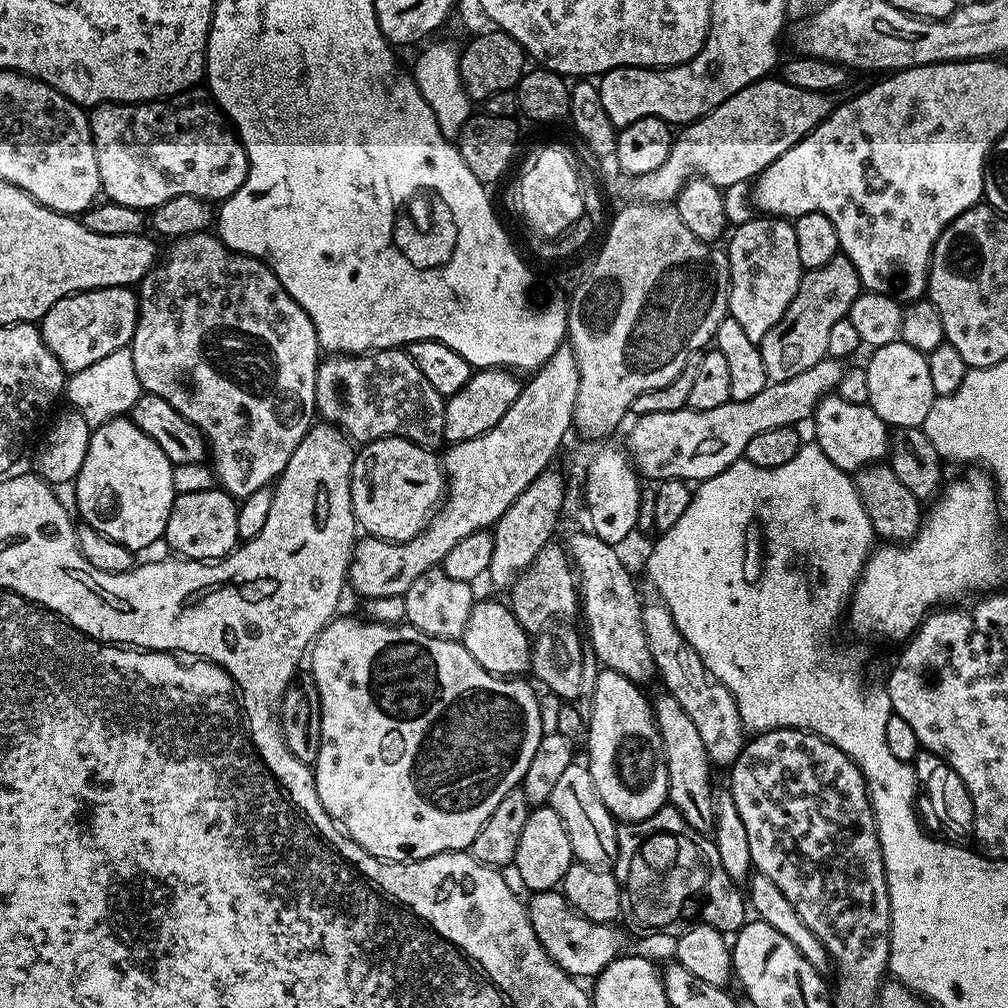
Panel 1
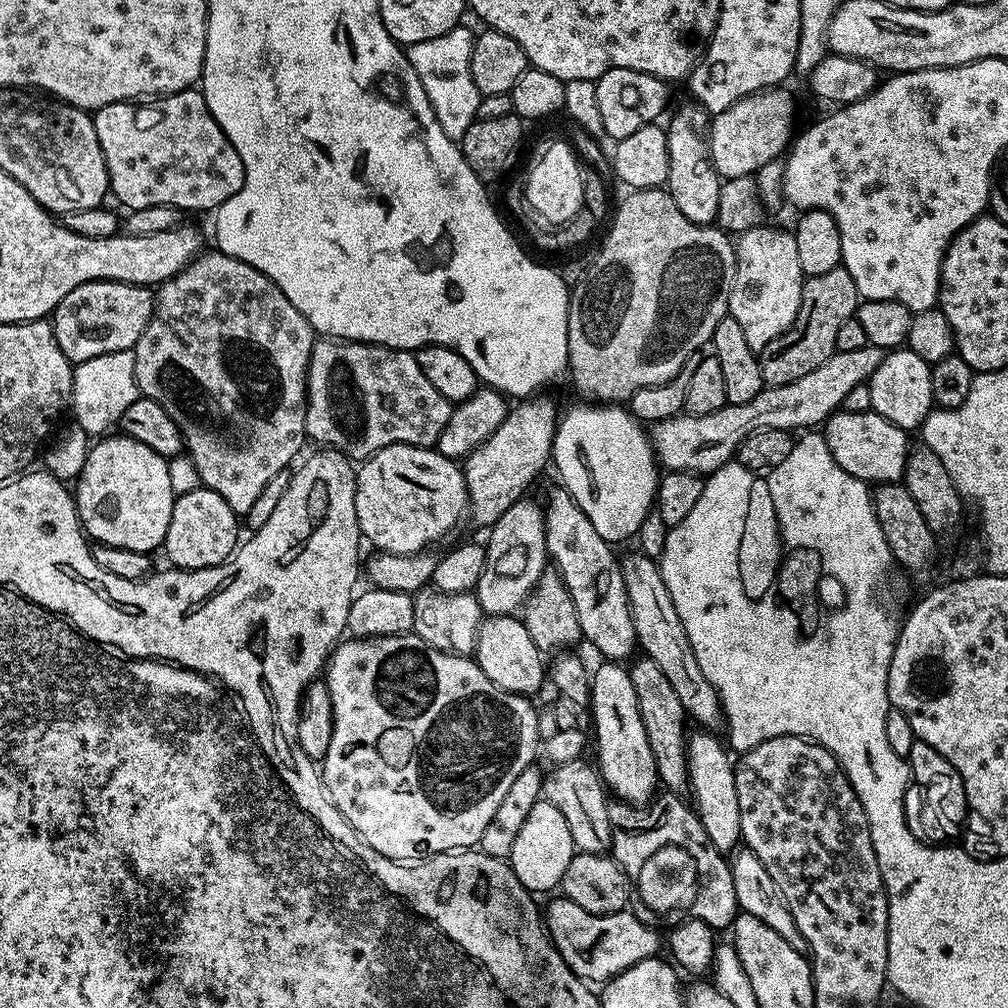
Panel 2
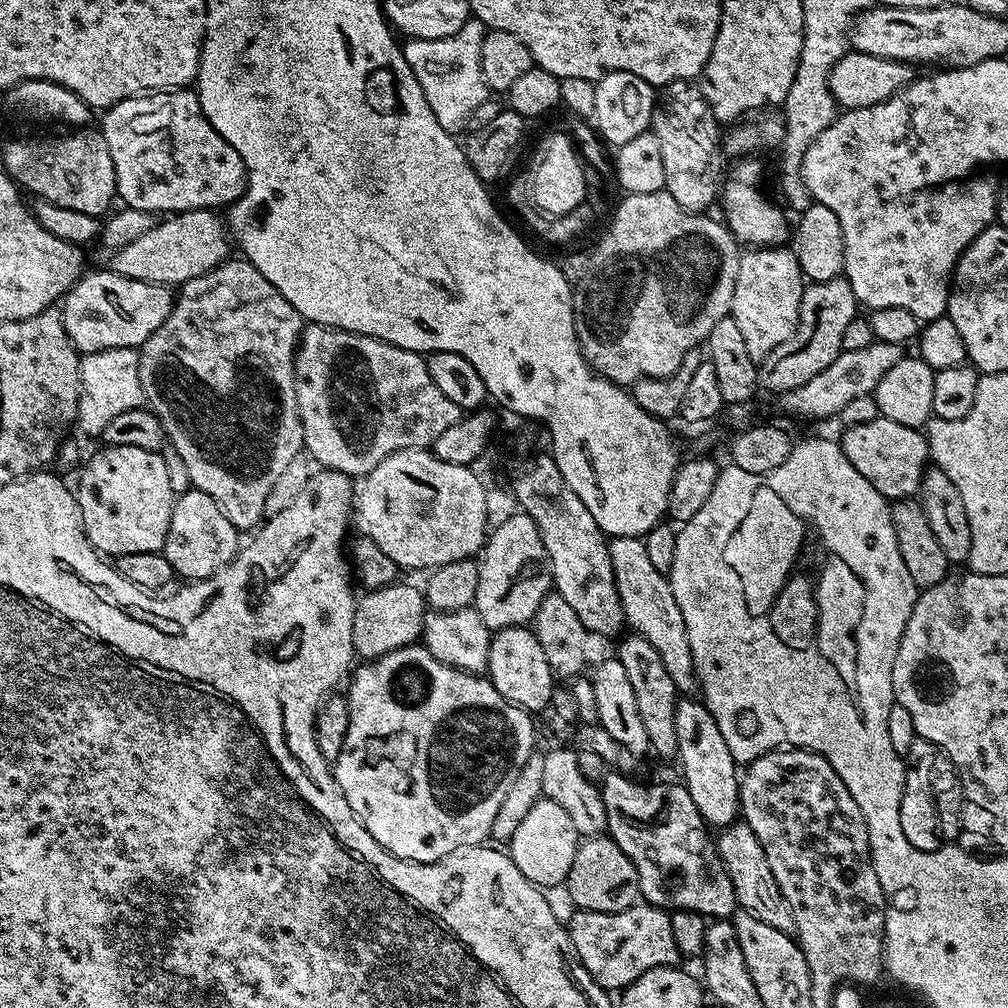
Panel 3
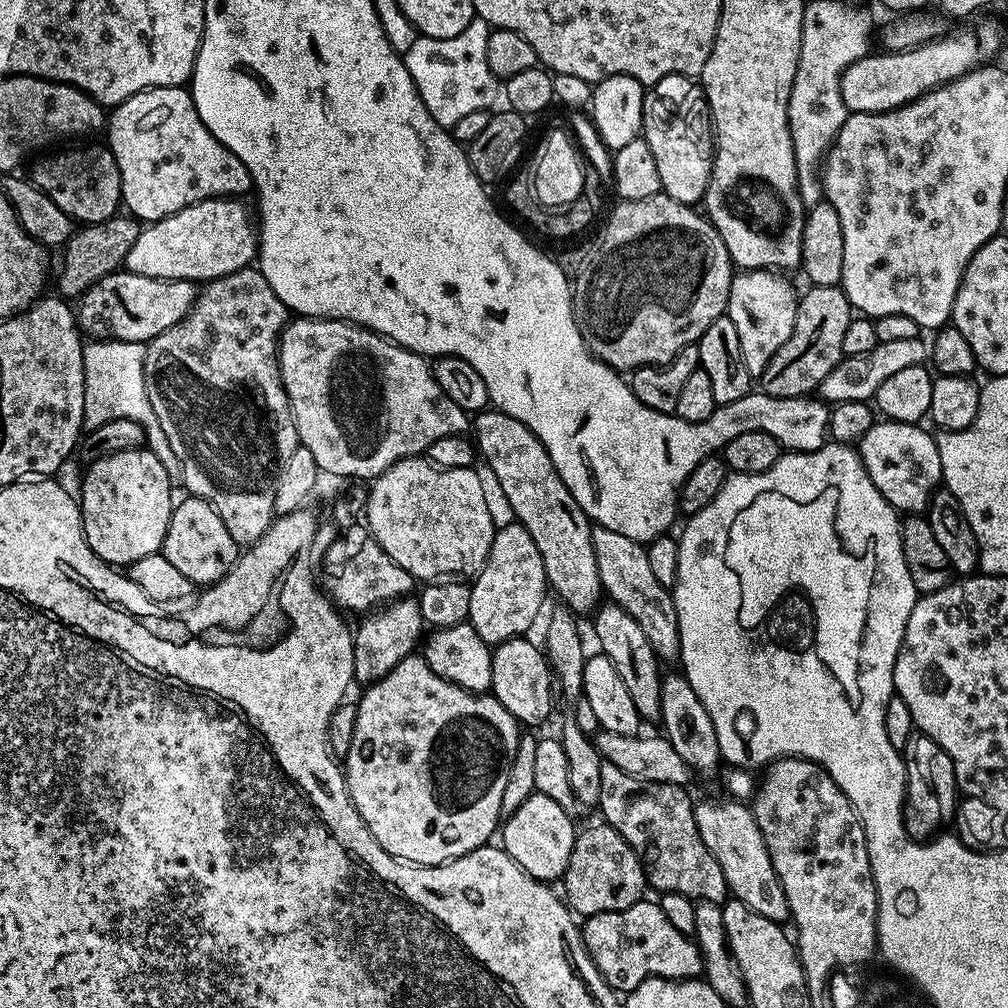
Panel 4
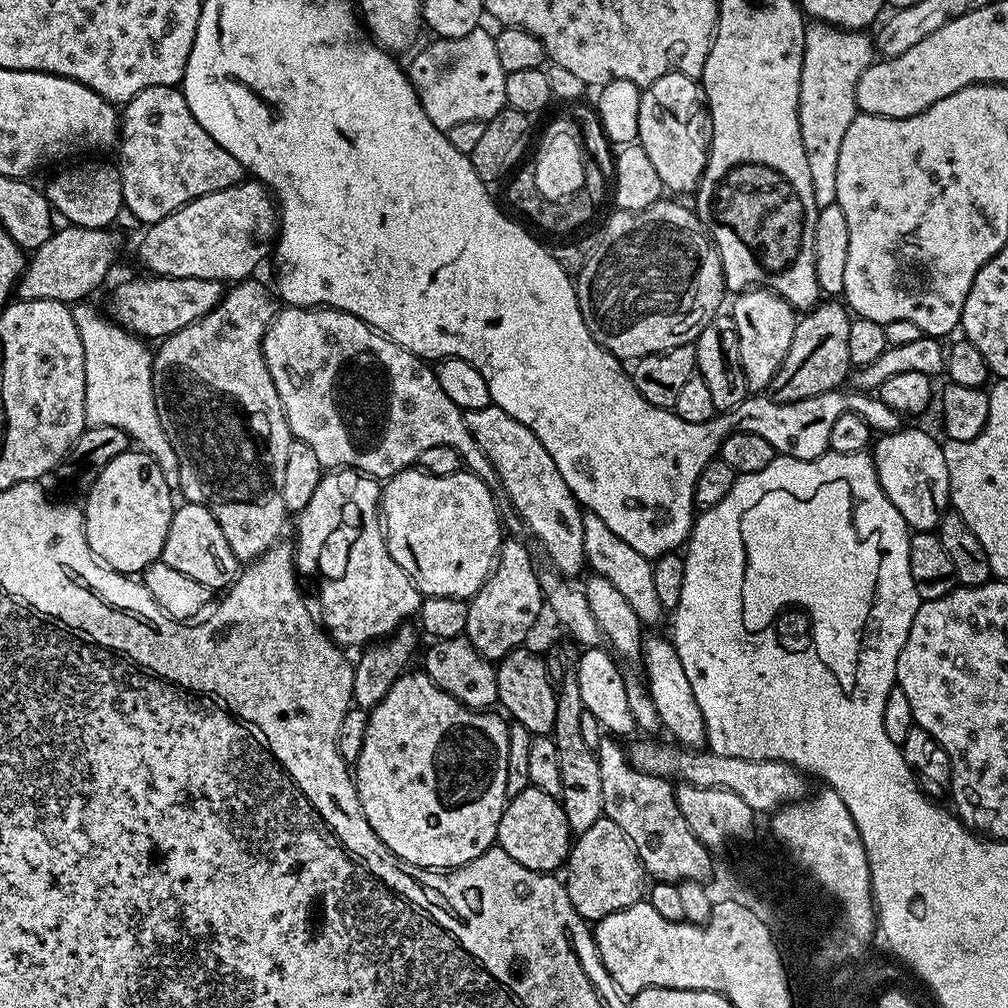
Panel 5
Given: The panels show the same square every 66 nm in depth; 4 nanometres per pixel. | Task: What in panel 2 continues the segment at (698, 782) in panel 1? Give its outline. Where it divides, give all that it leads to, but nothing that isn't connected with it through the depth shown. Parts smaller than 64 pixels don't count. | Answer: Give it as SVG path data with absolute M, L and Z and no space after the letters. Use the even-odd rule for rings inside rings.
M643 654L637 655L631 661L628 673L630 674L630 682L634 682L634 694L638 694L638 710L642 714L642 726L646 726L646 738L650 742L650 750L654 754L659 783L663 787L665 784L668 787L665 789L669 793L683 793L690 784L688 781L688 738L690 732L688 724L690 725L690 717L684 711L682 701L678 699L678 693L674 691L674 686L670 686L670 681L667 680L665 672L656 665L654 658Z

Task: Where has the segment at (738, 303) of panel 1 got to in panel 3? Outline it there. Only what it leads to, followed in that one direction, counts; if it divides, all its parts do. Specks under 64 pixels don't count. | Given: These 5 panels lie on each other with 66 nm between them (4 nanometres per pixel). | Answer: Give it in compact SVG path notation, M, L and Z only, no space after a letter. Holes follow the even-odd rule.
M791 247L752 248L741 255L730 314L738 322L738 330L742 330L752 360L764 360L774 346L782 346L794 334L805 287L804 275Z

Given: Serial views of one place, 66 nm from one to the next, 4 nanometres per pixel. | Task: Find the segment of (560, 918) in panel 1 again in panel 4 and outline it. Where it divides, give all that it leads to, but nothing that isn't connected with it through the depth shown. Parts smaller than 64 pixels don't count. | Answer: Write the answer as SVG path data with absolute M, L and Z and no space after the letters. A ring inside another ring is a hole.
M641 902L621 912L607 912L587 917L582 924L584 949L590 954L602 978L617 993L634 991L648 976L661 976L667 980L687 980L688 940L683 932L674 930L659 903Z

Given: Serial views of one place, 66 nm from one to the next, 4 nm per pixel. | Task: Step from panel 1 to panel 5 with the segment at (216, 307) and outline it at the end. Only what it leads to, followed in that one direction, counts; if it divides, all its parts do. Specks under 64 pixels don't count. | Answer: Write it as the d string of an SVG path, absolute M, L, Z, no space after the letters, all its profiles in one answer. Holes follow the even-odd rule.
M256 278L233 283L225 291L220 305L214 310L210 310L210 314L206 314L195 324L163 337L158 344L160 349L155 349L152 358L152 385L158 406L158 418L162 422L162 430L166 430L166 438L170 438L170 446L174 446L174 454L178 454L179 491L184 492L183 499L187 503L206 506L210 510L210 514L214 514L218 526L222 526L222 534L226 534L226 542L230 542L230 550L234 550L236 559L241 562L254 561L263 552L269 552L271 548L276 547L281 539L280 531L284 528L284 516L286 517L286 509L282 502L282 478L286 475L286 458L290 458L290 446L294 437L286 422L282 398L278 398L278 390L274 390L274 378L270 378L270 370L266 366L266 358L264 357L264 335L278 311L277 301L270 288L269 292L267 286L259 284Z

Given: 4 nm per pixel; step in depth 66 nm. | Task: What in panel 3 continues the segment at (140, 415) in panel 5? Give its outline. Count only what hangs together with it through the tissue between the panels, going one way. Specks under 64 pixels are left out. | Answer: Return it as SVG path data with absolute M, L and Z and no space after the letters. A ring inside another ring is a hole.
M134 348L89 352L80 357L80 401L76 424L88 436L99 437L115 415L145 403L140 385L140 353Z

